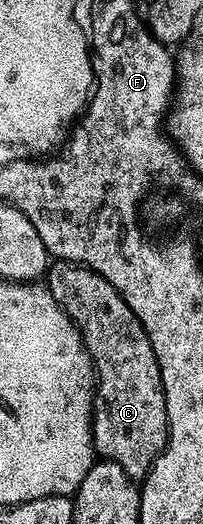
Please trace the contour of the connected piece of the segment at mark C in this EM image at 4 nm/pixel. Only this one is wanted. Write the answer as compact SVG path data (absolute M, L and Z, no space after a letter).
M54 261L49 264L44 279L52 297L56 297L71 321L77 324L83 344L94 360L94 369L97 372L93 413L94 450L102 459L110 459L120 465L120 469L124 469L130 479L141 481L152 469L159 453L166 447L166 438L170 436L160 369L146 330L142 328L132 309L122 300L117 289L90 268L76 263Z

